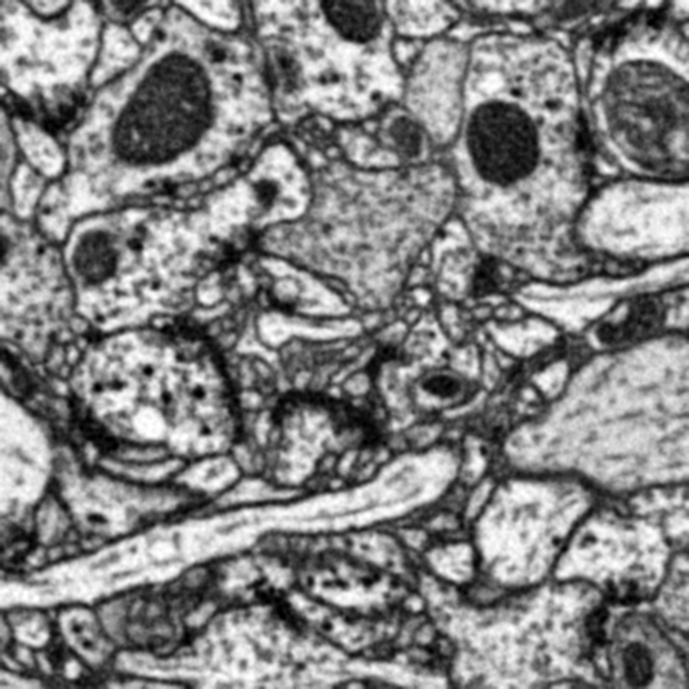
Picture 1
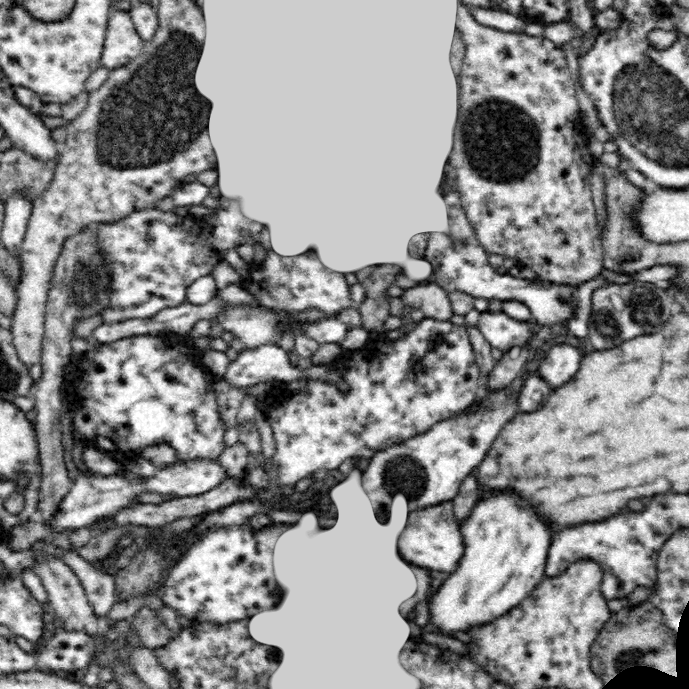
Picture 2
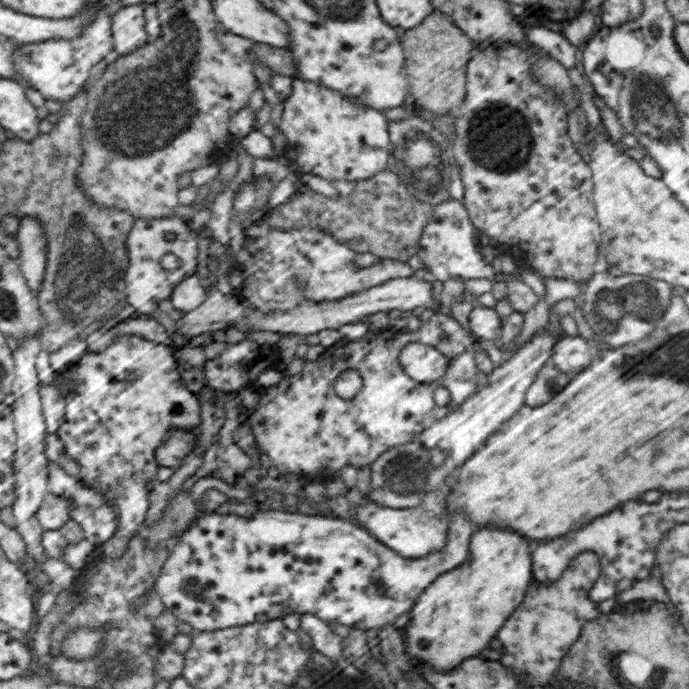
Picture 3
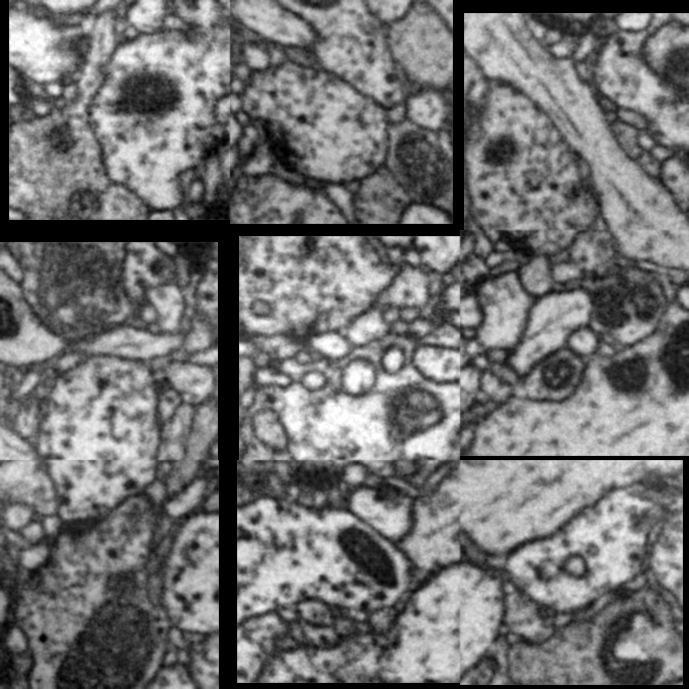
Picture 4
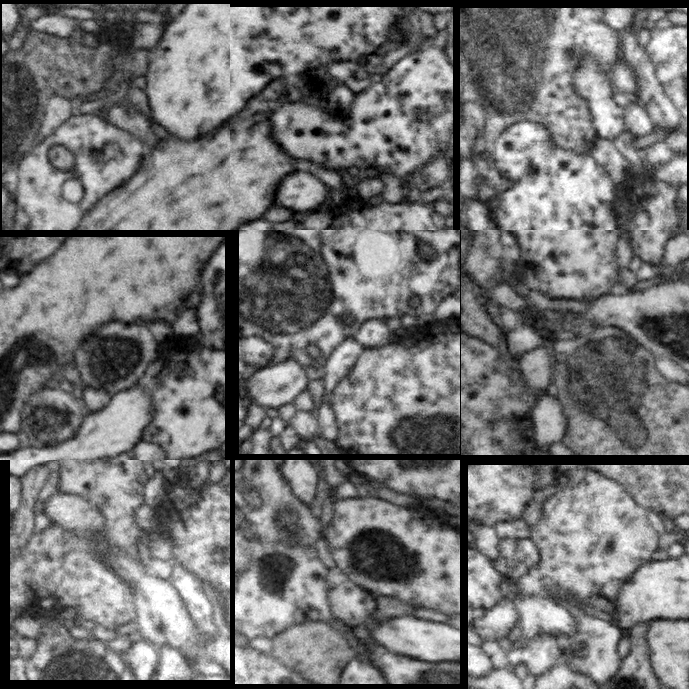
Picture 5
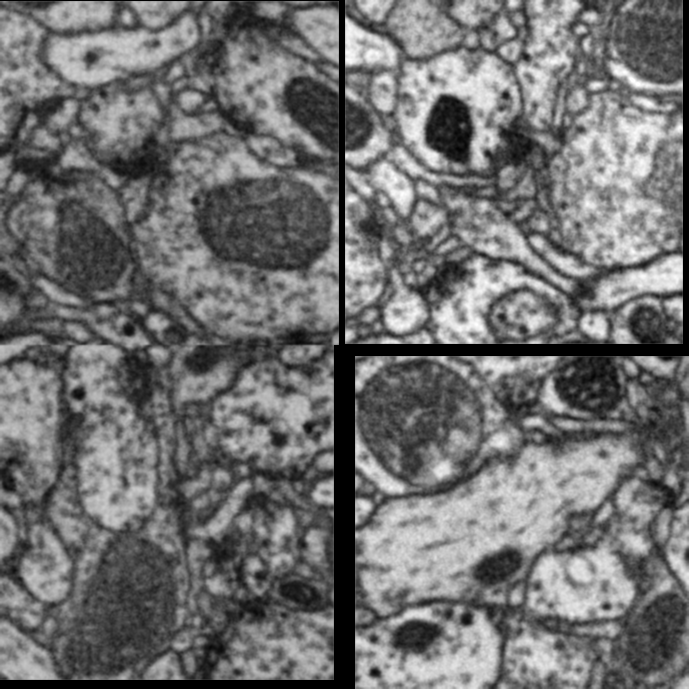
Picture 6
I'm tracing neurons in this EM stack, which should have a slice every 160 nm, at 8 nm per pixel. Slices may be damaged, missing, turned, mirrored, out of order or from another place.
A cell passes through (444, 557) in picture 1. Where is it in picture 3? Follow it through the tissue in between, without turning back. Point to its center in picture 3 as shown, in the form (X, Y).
(414, 533)

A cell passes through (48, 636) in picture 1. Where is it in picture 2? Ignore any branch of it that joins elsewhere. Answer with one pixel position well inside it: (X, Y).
(13, 606)

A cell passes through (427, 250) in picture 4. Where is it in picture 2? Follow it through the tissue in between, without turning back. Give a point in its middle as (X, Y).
(453, 252)

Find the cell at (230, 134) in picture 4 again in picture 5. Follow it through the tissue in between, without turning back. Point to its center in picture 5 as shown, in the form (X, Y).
(520, 553)

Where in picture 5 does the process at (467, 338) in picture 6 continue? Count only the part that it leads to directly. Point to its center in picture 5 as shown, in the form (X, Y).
(187, 421)

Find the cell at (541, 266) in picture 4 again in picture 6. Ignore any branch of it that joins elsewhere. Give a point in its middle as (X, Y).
(567, 264)

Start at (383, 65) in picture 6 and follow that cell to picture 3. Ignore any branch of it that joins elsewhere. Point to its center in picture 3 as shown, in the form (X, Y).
(242, 14)

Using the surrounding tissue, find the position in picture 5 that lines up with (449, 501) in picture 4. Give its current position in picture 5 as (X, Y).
(224, 203)

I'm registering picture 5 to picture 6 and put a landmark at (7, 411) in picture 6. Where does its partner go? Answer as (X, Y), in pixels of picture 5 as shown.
(652, 225)

